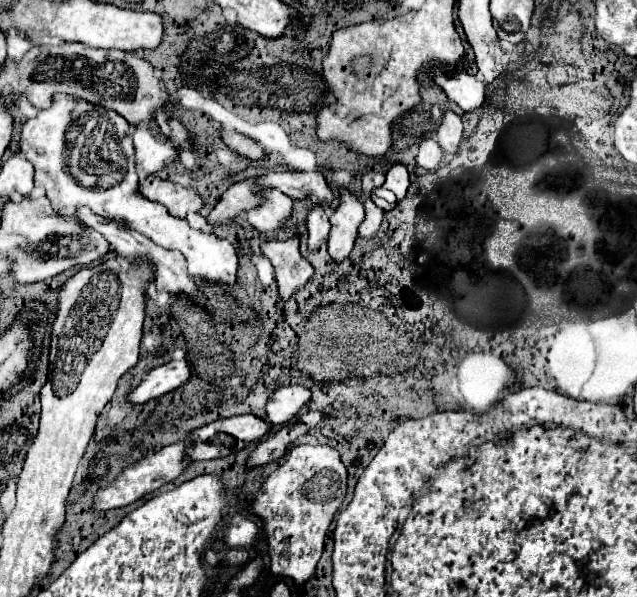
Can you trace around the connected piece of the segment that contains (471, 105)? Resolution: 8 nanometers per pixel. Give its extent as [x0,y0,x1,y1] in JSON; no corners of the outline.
[435,72,487,112]

